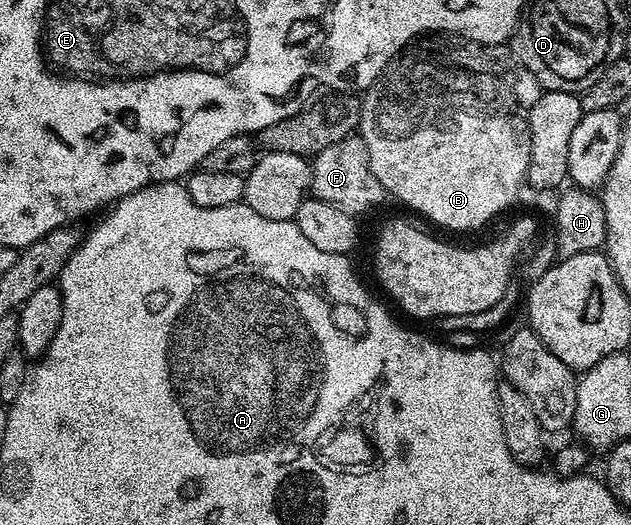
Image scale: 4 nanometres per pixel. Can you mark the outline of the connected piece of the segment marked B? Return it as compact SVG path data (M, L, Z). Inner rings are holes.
M459 36L424 38L422 41L408 46L406 49L400 51L398 55L392 58L391 62L388 63L384 71L381 72L377 78L375 78L373 85L368 87L366 91L362 92L361 102L359 104L359 108L361 109L361 117L359 118L359 129L357 133L363 138L365 143L365 149L367 150L367 157L369 159L369 169L373 169L373 177L377 177L377 181L381 181L384 192L386 192L390 198L392 195L393 198L400 199L405 206L412 207L412 209L415 211L420 211L425 218L432 219L437 226L448 227L448 229L451 231L475 231L478 229L478 227L485 226L486 223L494 217L494 215L501 214L502 211L505 210L506 207L518 197L519 190L521 190L522 187L525 187L525 184L527 183L527 170L529 169L529 157L531 156L531 135L527 131L527 115L519 115L519 107L503 107L503 97L501 97L501 93L495 93L495 91L497 91L497 79L493 79L493 81L491 81L491 77L489 77L489 75L485 73L485 69L483 69L483 63L479 63L479 59L481 59L481 57L477 57L477 55L475 55L475 47L480 47L480 45L481 43L479 42L469 41L468 38L461 38Z

